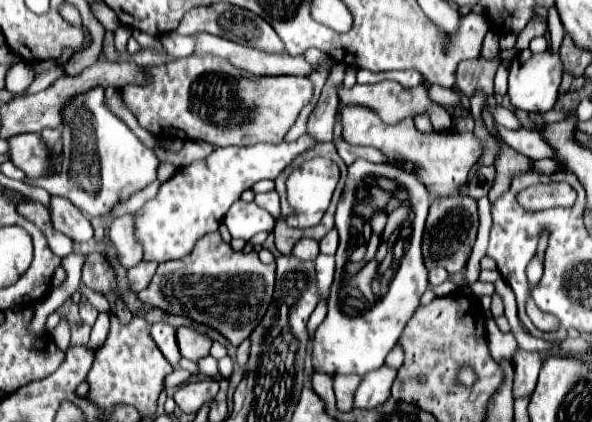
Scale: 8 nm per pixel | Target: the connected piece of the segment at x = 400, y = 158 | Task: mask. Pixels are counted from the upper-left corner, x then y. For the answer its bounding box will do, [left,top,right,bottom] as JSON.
[341,105,483,197]

